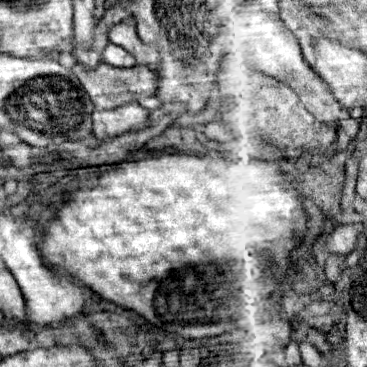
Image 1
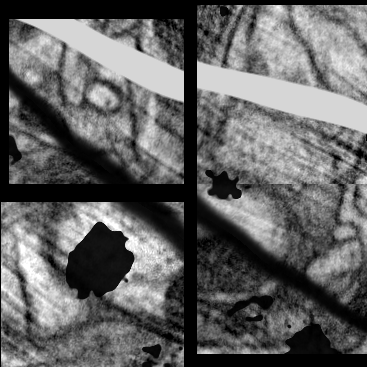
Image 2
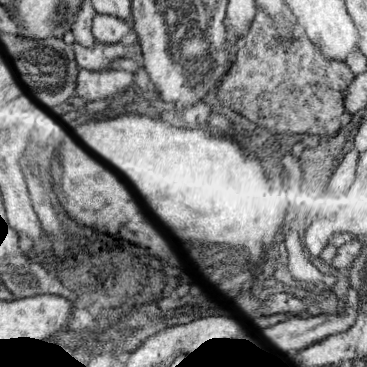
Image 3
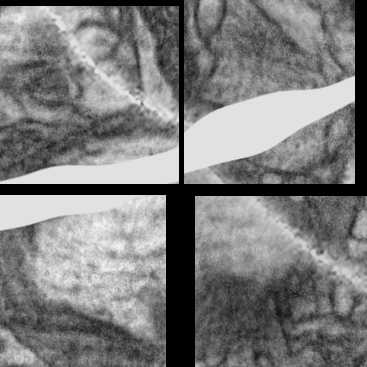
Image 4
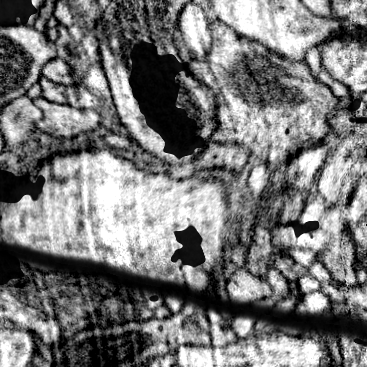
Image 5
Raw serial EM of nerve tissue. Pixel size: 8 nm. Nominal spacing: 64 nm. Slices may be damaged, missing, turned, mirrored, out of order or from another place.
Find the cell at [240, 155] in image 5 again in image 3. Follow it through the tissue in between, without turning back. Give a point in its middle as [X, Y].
[200, 115]

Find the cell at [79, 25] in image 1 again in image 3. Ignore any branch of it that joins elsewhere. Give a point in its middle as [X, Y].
[82, 30]

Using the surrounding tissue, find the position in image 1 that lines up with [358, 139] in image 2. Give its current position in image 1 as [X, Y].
[360, 105]

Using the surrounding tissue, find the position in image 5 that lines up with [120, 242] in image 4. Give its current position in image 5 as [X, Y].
[86, 232]

